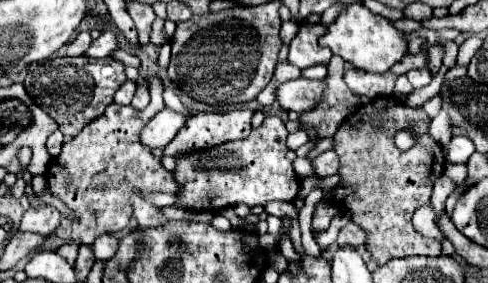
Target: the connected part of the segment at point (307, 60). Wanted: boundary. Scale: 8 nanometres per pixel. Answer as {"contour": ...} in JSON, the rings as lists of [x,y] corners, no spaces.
{"contour":[[[301,23],[299,33],[293,37],[291,45],[289,45],[289,63],[305,69],[305,67],[313,67],[313,65],[329,65],[333,53],[325,47],[319,47],[317,39],[327,33],[327,27],[317,23],[317,25],[309,25],[309,23]]]}

